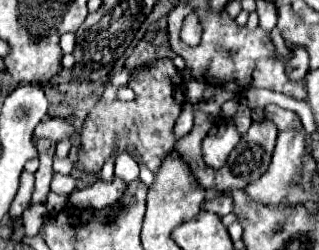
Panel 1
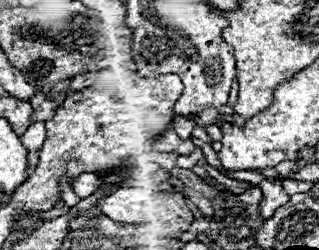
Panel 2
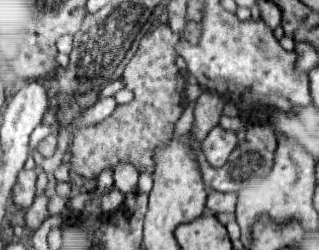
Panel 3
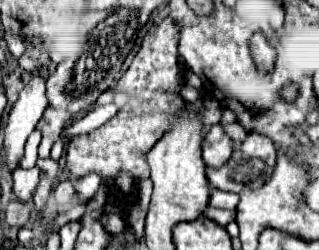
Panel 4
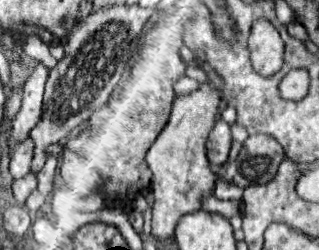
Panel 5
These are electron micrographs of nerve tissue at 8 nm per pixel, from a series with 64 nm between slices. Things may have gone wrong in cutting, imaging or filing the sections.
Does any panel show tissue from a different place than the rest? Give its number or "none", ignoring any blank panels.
2

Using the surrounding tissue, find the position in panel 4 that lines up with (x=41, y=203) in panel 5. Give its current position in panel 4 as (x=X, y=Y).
(x=44, y=196)

